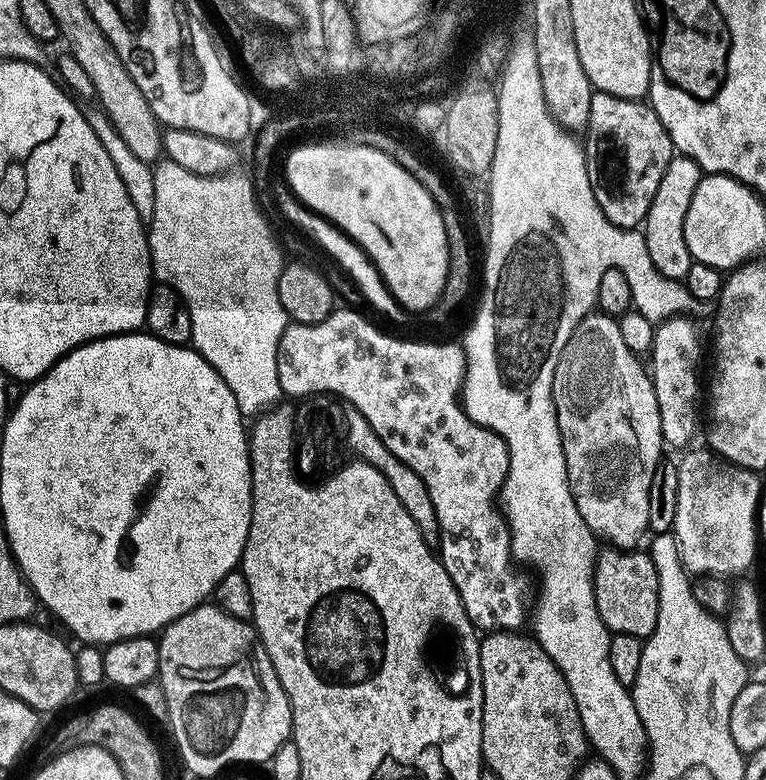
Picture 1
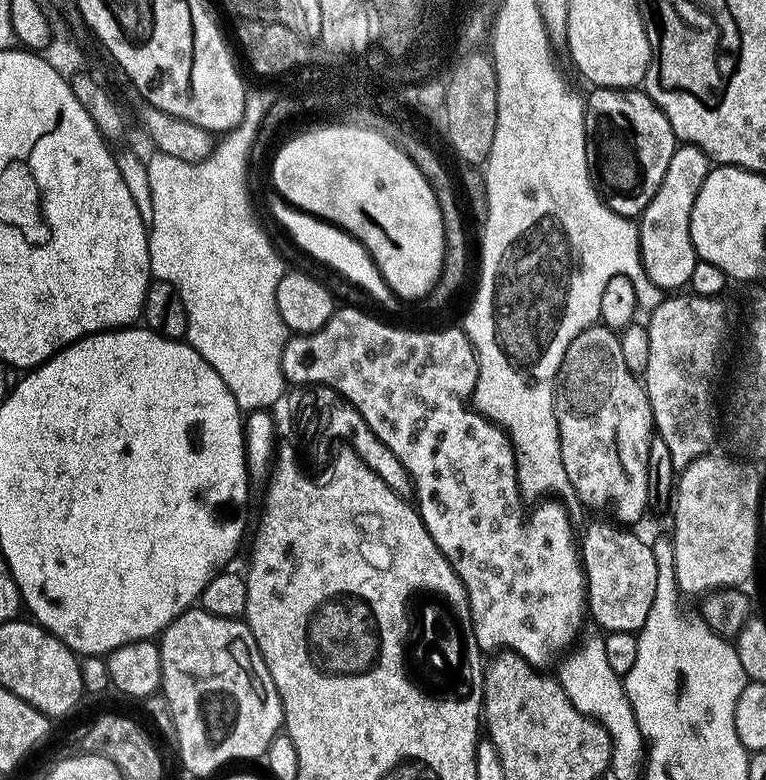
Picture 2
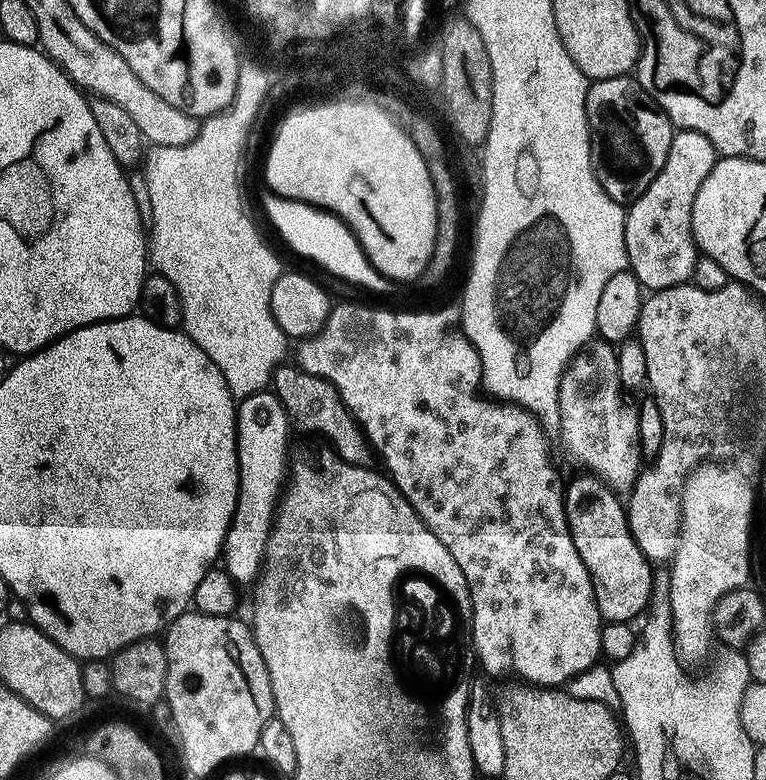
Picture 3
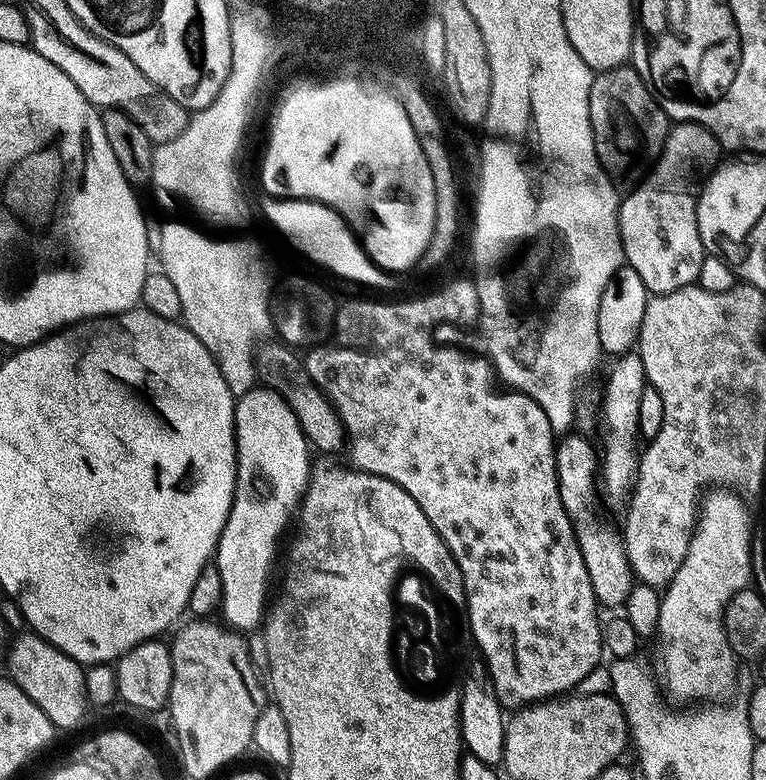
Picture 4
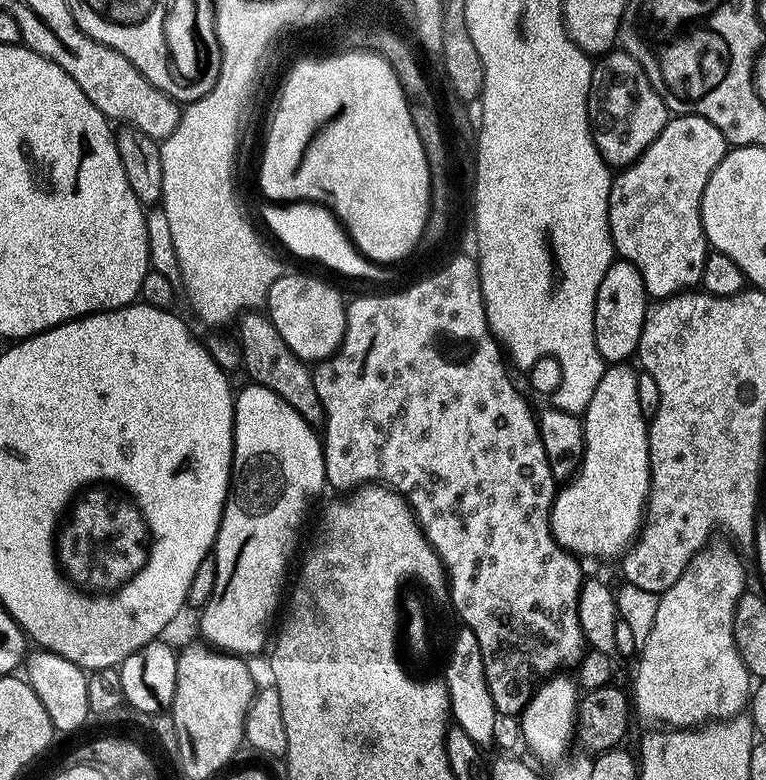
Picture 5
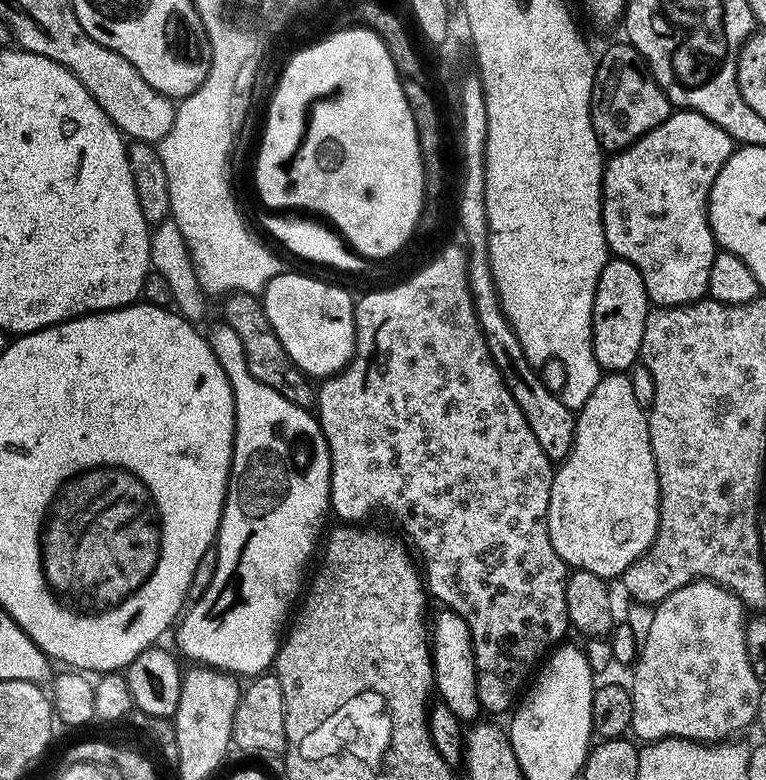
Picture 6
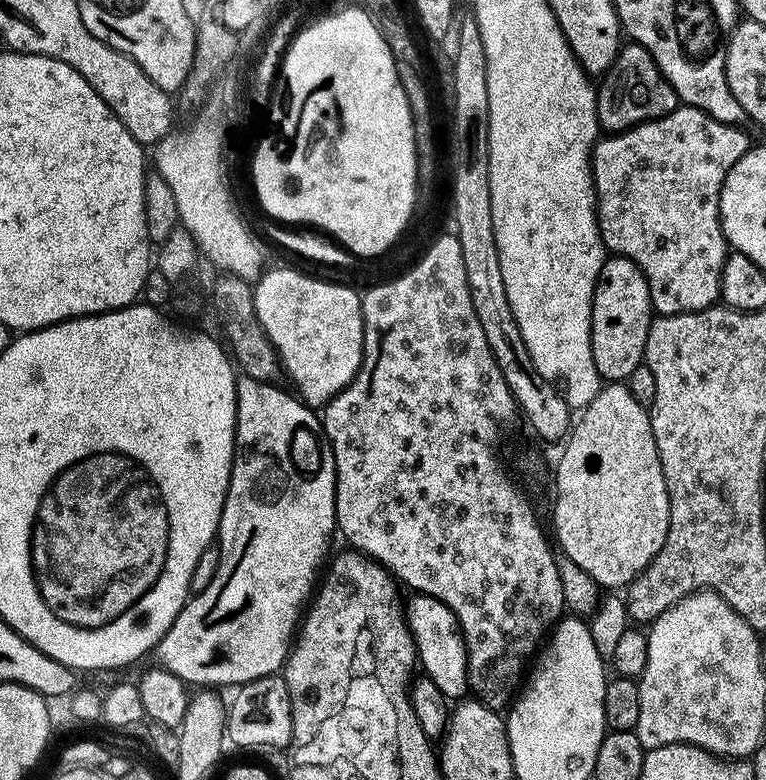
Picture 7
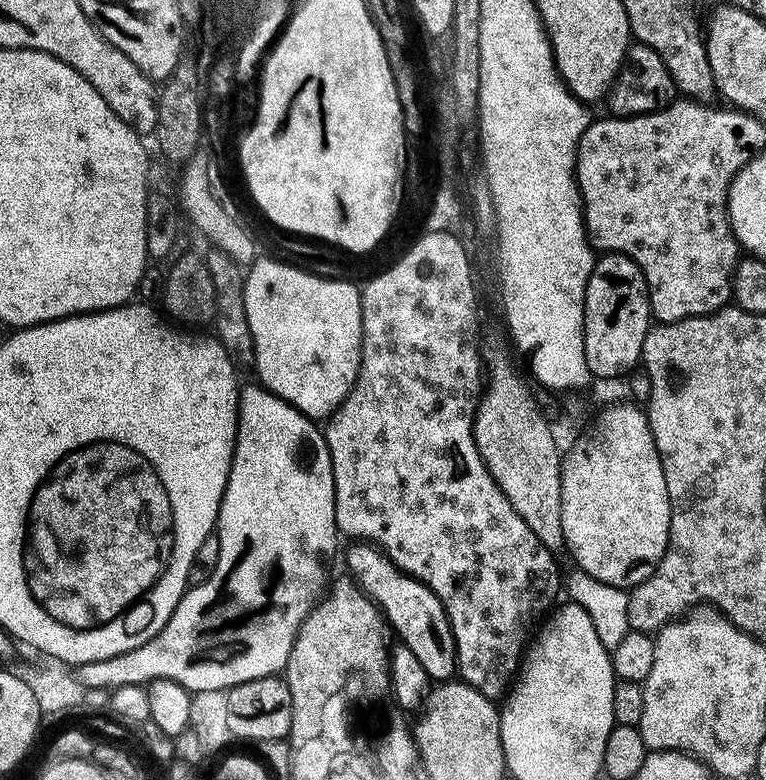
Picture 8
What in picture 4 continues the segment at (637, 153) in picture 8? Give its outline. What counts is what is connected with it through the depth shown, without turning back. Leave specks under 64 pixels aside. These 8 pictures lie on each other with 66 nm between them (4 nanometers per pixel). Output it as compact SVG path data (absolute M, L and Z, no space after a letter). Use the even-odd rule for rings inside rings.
M677 123L669 127L664 149L650 171L620 202L620 241L627 267L637 272L649 293L666 294L696 283L706 249L698 234L696 197L702 175L717 167L716 135L700 124Z

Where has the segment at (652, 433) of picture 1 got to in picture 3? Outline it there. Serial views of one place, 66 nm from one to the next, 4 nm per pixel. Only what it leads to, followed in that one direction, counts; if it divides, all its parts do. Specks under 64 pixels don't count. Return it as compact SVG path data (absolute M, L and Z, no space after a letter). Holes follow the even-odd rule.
M593 339L591 343L580 349L568 364L568 369L562 374L560 379L560 390L558 392L558 402L560 403L560 431L558 439L564 443L564 452L576 464L581 464L585 473L597 476L603 484L607 484L609 488L615 490L617 493L624 494L632 488L636 483L637 476L642 471L642 457L640 455L639 442L639 414L637 412L637 405L635 403L628 404L626 397L626 389L620 384L618 372L618 358L617 349L613 345L599 339Z

